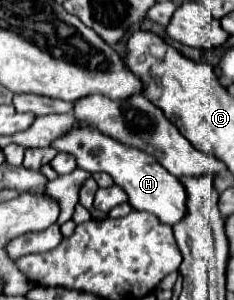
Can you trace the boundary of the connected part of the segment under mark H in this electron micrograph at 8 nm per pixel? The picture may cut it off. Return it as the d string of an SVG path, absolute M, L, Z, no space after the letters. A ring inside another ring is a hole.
M77 122L75 128L65 132L63 136L55 138L51 142L51 148L55 148L57 152L73 154L75 160L77 160L77 166L87 170L89 174L107 172L113 178L113 182L129 196L129 204L135 210L155 214L163 224L173 226L187 212L187 208L185 208L187 206L185 188L173 174L169 174L151 154L145 154L143 150L137 150L137 148L131 148L131 146L125 146L123 142L115 142L115 138L105 136L95 126Z

